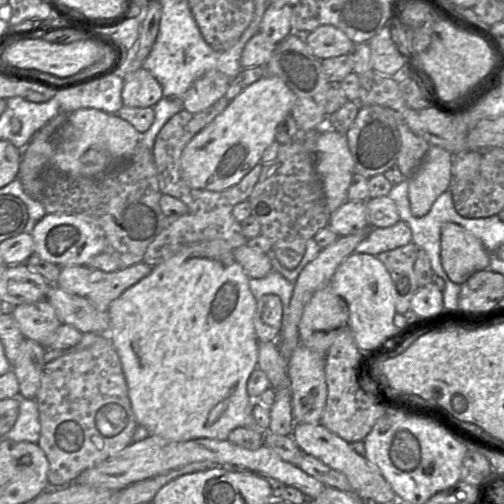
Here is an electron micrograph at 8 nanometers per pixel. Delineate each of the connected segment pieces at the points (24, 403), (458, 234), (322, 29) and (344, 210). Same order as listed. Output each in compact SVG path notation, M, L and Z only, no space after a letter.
M19 398L19 414L7 439L15 442L38 443L40 438L40 422L36 399Z
M446 222L441 227L441 263L450 280L461 285L473 273L488 269L490 255L472 233Z
M321 25L303 36L312 54L320 60L346 55L354 46L354 42L333 25Z
M345 201L331 213L328 226L339 237L352 235L367 228L366 203Z

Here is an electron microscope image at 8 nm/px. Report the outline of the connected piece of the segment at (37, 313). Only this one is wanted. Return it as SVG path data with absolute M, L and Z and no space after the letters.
M46 299L7 310L10 310L25 339L33 340L46 349L50 337L62 324L55 308Z

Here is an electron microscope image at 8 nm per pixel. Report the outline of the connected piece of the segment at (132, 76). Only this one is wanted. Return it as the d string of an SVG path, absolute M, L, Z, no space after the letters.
M141 67L134 72L120 72L124 85L122 102L128 107L154 107L163 96L162 86L157 79L145 68Z

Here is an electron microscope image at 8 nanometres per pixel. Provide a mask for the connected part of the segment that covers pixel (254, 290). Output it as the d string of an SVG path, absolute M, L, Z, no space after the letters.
M272 269L263 278L250 278L248 285L251 293L257 301L265 294L277 295L282 303L282 320L287 320L294 283L289 282L281 274Z

